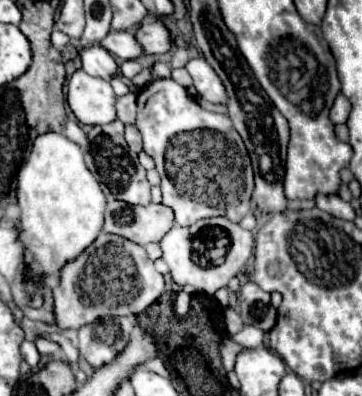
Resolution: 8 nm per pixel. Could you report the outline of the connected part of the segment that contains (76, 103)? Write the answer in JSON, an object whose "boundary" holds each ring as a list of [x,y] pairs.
{"boundary":[[[77,70],[67,84],[67,102],[81,124],[97,126],[115,120],[115,92],[109,82]]]}

